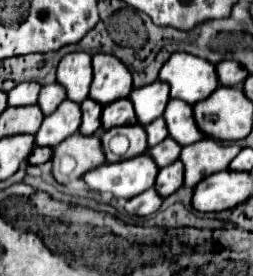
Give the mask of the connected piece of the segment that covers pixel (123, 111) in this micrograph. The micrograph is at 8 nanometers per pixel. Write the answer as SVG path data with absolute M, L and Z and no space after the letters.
M128 98L116 100L112 104L106 104L102 108L102 130L110 130L114 126L126 126L126 124L136 124L136 114L134 106Z

